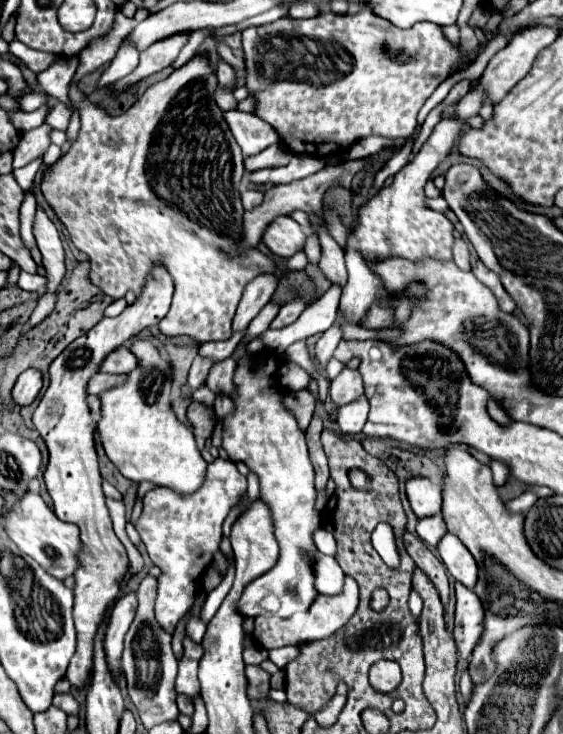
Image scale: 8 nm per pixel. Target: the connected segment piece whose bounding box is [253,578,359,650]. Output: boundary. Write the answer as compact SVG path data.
M353 578L345 580L345 588L339 596L319 596L313 606L307 610L305 616L291 616L291 618L279 618L279 616L257 616L255 618L255 632L253 638L267 650L281 648L289 644L301 644L301 642L313 642L323 640L335 634L345 626L345 622L351 620L355 610L359 608L359 586Z

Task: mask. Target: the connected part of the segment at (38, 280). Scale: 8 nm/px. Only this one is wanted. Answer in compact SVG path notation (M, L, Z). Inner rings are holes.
M21 270L21 276L19 276L19 282L17 282L23 290L35 290L35 292L43 292L43 288L47 286L47 278L45 276L39 276L39 274L27 274Z

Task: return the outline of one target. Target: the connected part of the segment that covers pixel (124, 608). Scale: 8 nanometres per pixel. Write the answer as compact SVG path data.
M127 592L113 608L111 618L109 618L109 626L105 632L105 650L107 650L107 662L111 672L119 670L119 658L121 658L121 650L123 650L123 638L135 618L135 610L137 610L137 598L135 592Z

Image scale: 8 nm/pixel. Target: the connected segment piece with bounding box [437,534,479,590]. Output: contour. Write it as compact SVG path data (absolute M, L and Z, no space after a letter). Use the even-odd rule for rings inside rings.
M445 534L445 538L439 542L437 546L439 556L443 560L443 564L447 566L449 574L461 582L467 588L475 588L477 582L477 562L473 558L473 554L467 550L467 546L463 546L463 542L459 542L459 538L455 538L455 534Z

